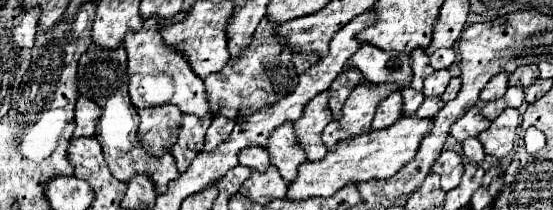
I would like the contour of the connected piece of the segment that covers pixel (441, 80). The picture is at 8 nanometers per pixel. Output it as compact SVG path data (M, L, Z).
M436 70L434 74L430 74L426 80L424 80L424 96L442 96L448 82L450 82L450 72L448 70Z

